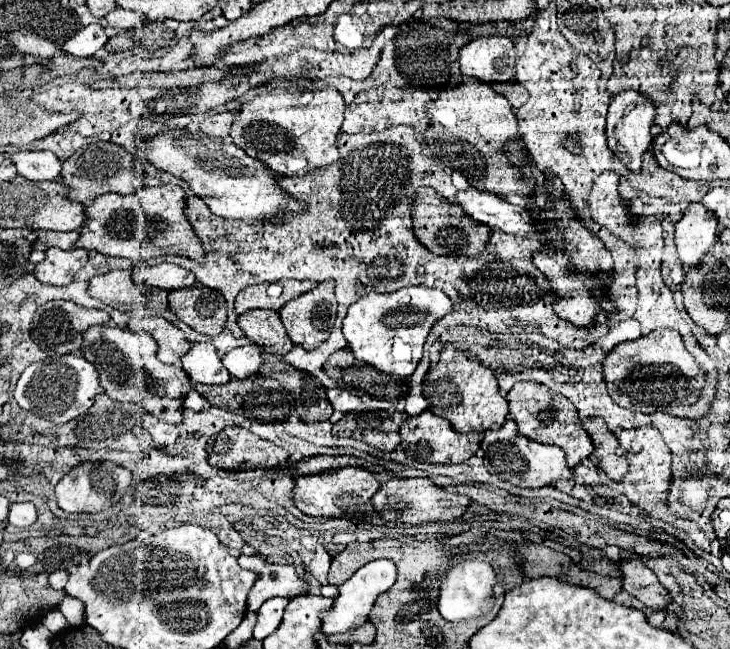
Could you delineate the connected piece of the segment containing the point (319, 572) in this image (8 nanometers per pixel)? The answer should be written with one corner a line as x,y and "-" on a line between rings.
318,547
318,549
316,549
314,559
312,559
312,563
310,563
310,573
320,581
320,585
328,584
327,577
331,561
332,557
324,547

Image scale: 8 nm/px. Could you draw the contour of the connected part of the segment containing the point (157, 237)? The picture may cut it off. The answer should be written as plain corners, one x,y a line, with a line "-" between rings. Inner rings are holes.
178,185
146,187
132,195
104,193
86,207
88,221
80,229
76,247
84,247
88,251
94,249
112,257
128,257
132,261
146,261
170,253
204,261
204,245
200,245
192,223
184,217
184,207
184,191

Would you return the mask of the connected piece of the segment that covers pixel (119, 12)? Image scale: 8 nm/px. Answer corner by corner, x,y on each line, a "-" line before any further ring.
114,9
114,11
110,11
106,17
104,17
106,21
108,21
108,25
110,27
116,27
116,29
132,29
132,27
136,27
136,25
140,25
142,23
142,15
140,13
132,13
130,9

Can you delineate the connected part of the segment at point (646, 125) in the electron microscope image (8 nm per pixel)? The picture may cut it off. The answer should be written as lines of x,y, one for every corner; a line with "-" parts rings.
626,89
626,91
620,91
618,95
612,97
612,103
610,103
610,109
608,109
608,123
606,123
608,145
622,159
622,163
632,171
640,171
642,153
652,143
650,127
654,123
654,117
656,117
654,101
650,97
646,97
644,93
640,93
640,91

